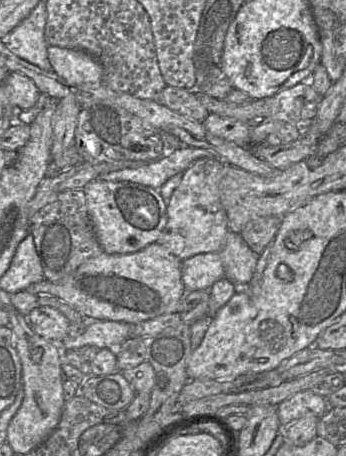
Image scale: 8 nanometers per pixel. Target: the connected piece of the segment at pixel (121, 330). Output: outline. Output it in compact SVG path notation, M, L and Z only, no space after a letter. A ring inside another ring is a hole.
M84 316L84 321L81 323L86 324L84 333L78 337L67 335L58 343L62 350L78 349L83 346L115 349L132 337L132 325L134 325L121 321L98 320L88 316Z

